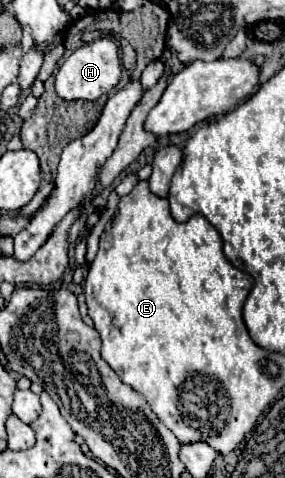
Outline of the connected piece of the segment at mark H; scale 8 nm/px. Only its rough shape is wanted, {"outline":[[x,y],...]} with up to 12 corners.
{"outline":[[117,43],[72,52],[54,86],[64,100],[98,100],[121,79]]}

